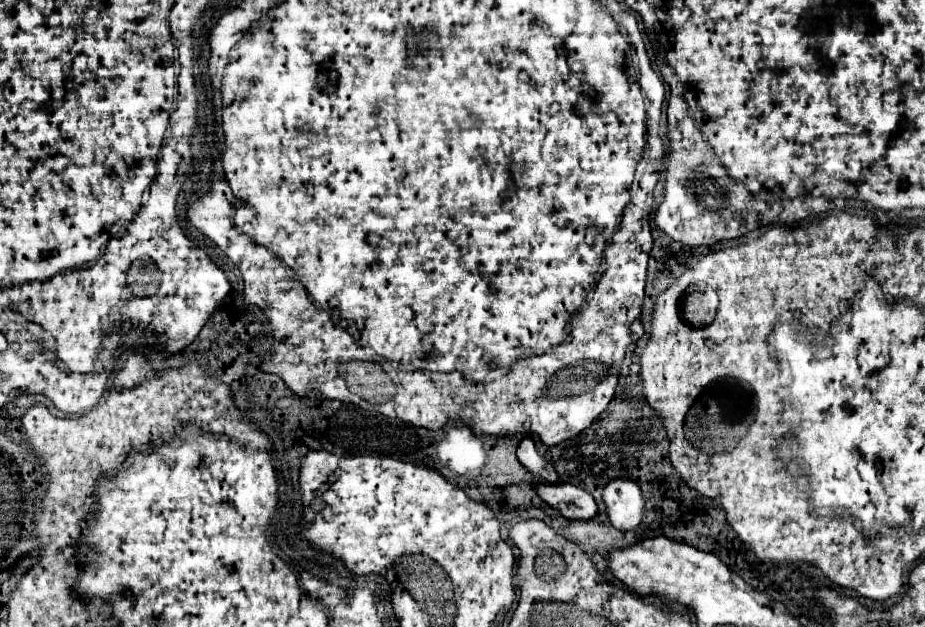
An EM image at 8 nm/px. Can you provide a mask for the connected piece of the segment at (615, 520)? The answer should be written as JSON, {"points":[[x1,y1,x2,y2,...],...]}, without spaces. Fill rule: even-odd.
{"points":[[615,479,603,489,609,521,619,531,635,531,645,517,645,499,635,481]]}

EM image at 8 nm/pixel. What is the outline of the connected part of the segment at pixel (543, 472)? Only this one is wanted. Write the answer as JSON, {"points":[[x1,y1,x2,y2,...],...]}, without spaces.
{"points":[[527,437,527,439,523,439,523,441,519,443,519,447,517,447,517,457,519,457,519,461,523,463,523,467,529,469,533,475,541,477,541,479,547,481,547,483,559,483,557,471,553,469,553,465,549,465,549,463,537,453,537,449,535,449,535,445,533,445,533,439]]}

